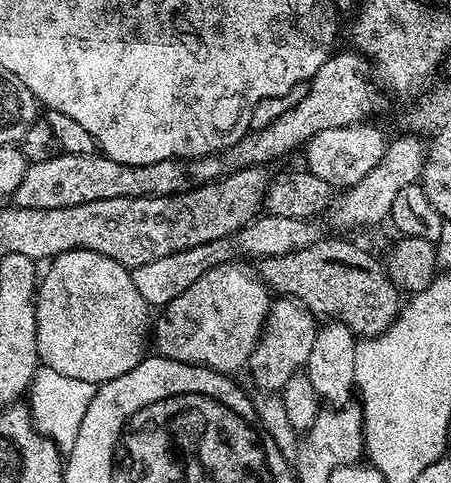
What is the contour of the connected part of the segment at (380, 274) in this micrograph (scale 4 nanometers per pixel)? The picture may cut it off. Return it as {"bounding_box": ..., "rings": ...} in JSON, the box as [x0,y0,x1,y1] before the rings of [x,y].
{"bounding_box":[256,237,403,337],"rings":[[[323,237],[307,249],[262,259],[256,265],[256,274],[270,292],[295,300],[314,317],[347,324],[358,337],[386,331],[403,306],[402,292],[389,278],[388,270],[377,264],[375,256],[345,239]]]}

